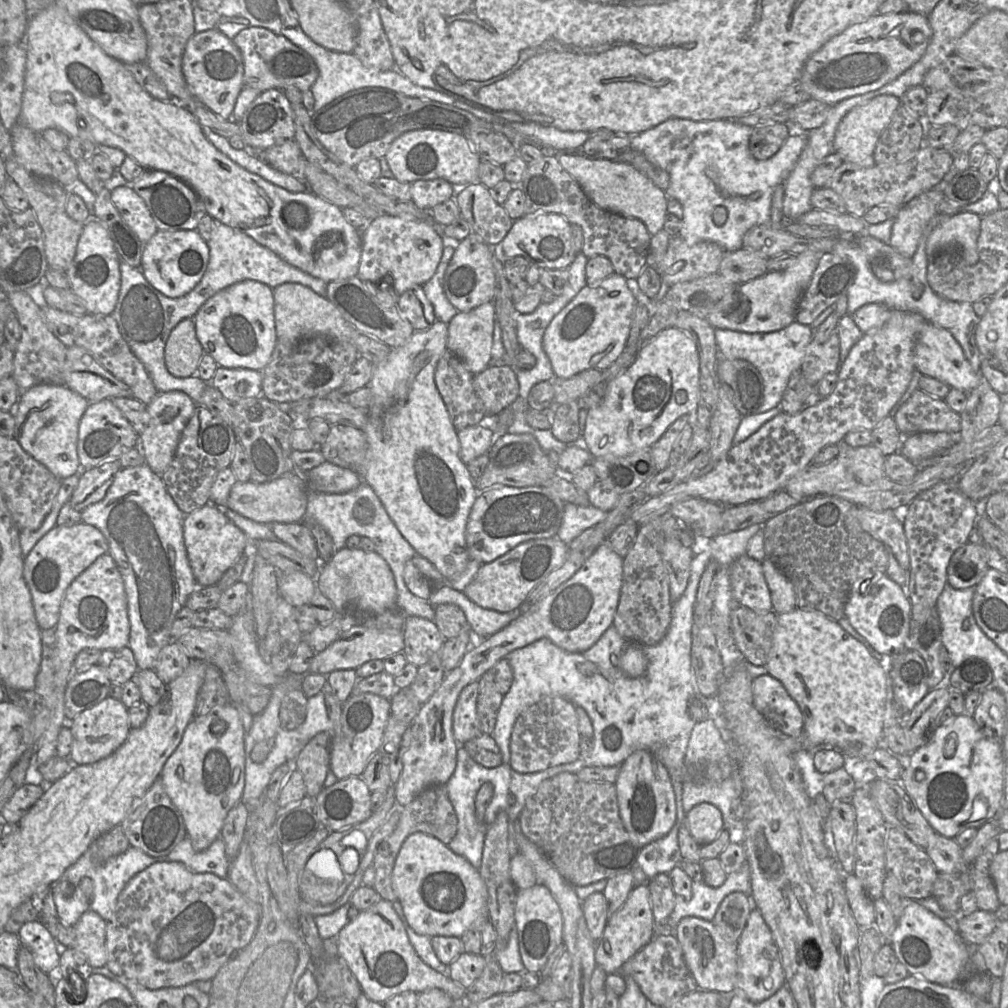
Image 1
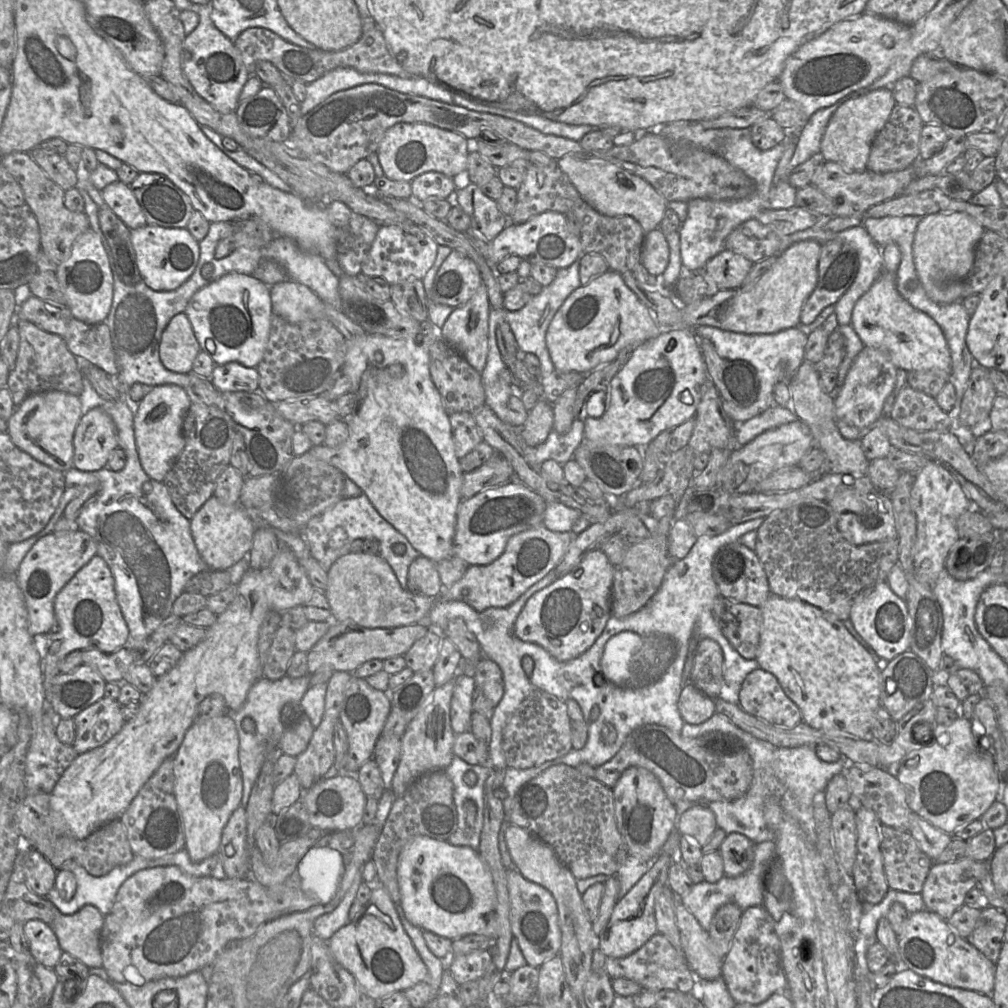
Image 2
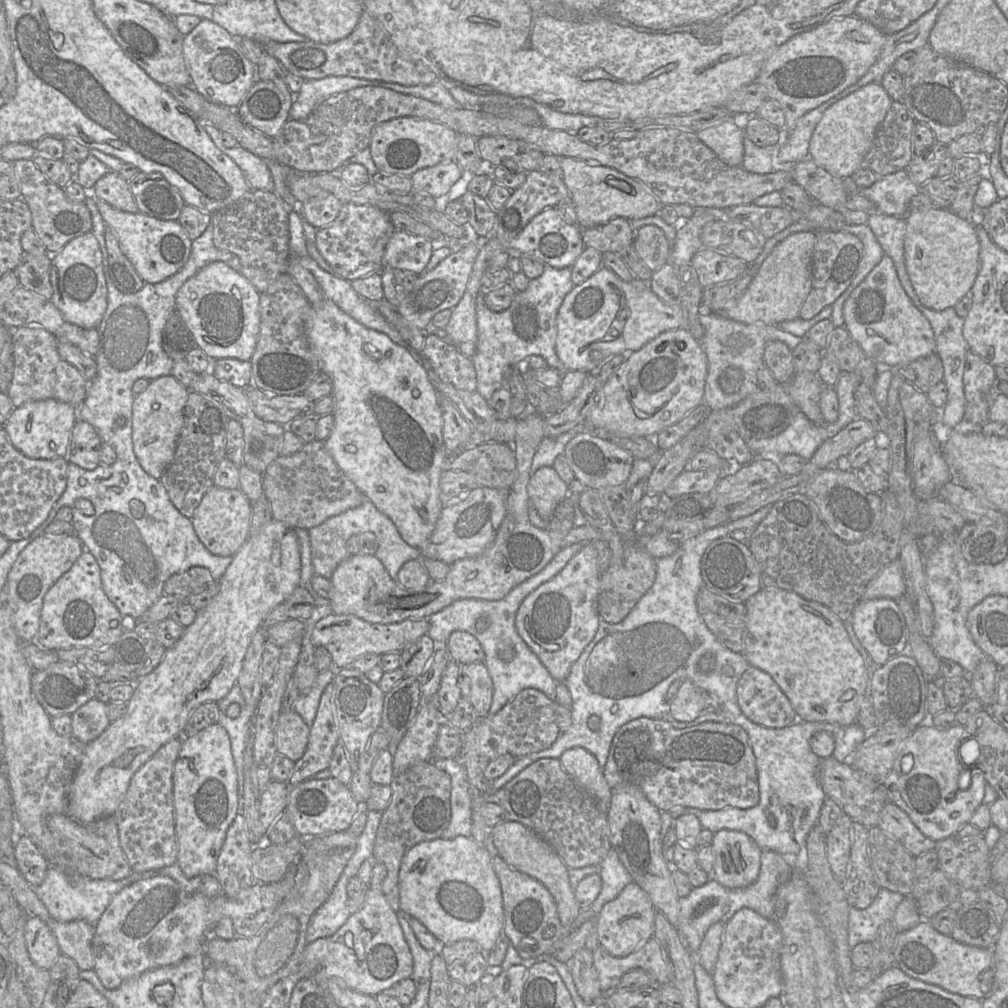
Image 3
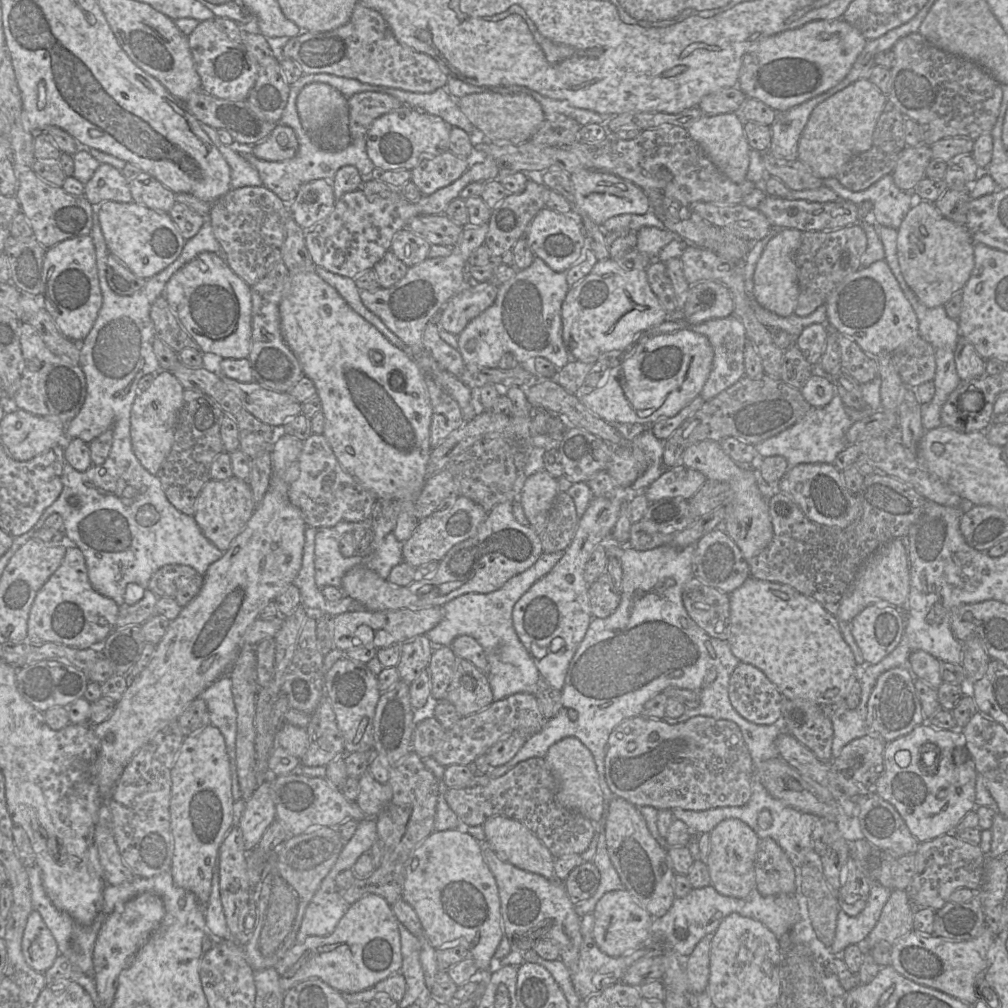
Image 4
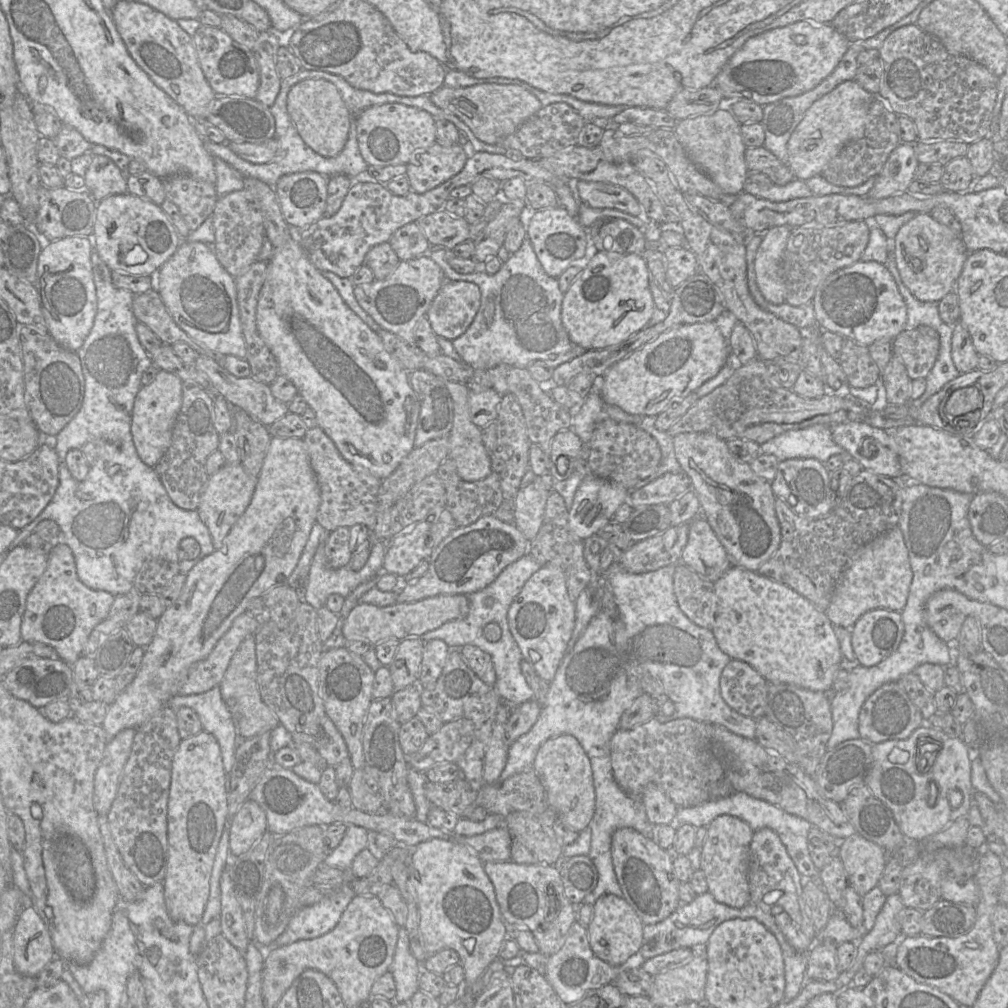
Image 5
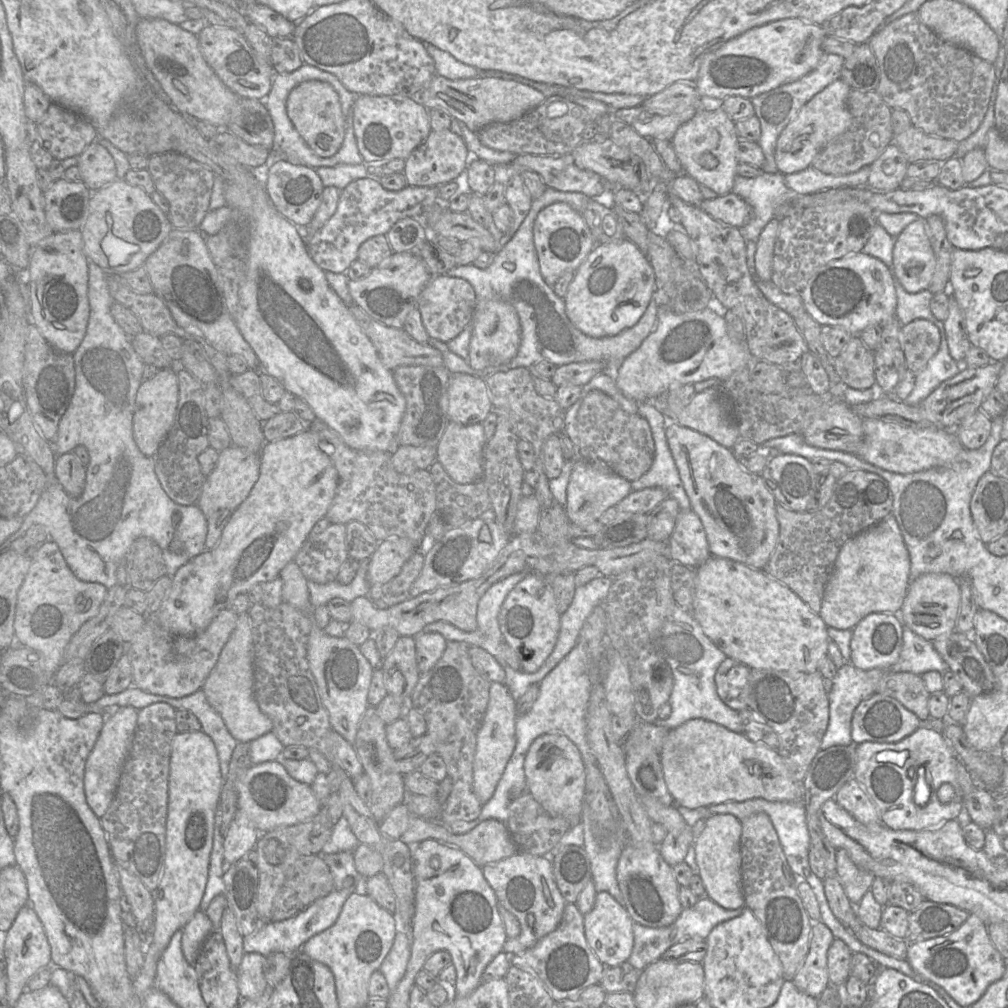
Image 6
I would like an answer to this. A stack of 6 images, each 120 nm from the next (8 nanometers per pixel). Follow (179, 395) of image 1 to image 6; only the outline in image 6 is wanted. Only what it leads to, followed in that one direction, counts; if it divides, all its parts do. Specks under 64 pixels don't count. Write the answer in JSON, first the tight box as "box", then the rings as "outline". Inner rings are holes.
{"box":[133,367,178,457],"outline":[[[173,367],[159,369],[154,377],[141,383],[136,394],[133,437],[145,456],[153,457],[167,437],[175,419],[178,399],[178,377]]]}

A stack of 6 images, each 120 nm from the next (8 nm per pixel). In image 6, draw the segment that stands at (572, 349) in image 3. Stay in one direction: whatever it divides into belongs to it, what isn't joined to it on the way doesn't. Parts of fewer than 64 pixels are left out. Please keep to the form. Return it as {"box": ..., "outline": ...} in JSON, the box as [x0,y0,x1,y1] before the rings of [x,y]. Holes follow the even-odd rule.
{"box":[565,239,656,336],"outline":[[[629,239],[595,245],[575,272],[565,295],[566,315],[587,336],[614,336],[637,324],[656,290],[653,267]]]}

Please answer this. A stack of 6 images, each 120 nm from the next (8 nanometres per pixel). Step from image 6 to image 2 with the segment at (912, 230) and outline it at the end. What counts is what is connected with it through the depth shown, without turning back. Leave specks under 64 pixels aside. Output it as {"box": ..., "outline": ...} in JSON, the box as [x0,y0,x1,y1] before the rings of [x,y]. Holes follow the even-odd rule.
{"box":[914,213,985,304],"outline":[[[936,213],[921,218],[914,235],[915,270],[927,297],[938,304],[961,302],[962,284],[974,265],[976,247],[985,229],[966,213]]]}

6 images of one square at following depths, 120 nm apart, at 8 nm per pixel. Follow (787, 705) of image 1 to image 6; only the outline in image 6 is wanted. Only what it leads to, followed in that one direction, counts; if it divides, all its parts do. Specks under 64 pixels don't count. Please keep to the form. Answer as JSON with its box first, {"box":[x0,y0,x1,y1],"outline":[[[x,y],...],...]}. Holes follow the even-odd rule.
{"box":[715,657,749,712],"outline":[[[728,657],[715,674],[715,685],[720,699],[738,712],[748,708],[749,674],[749,667]]]}

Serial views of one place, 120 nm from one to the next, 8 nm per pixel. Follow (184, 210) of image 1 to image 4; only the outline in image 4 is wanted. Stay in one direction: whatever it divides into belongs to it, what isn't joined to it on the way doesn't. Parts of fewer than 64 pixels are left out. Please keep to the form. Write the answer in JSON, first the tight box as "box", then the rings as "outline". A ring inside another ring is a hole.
{"box":[129,172,176,213],"outline":[[[146,172],[129,180],[129,187],[132,200],[150,209],[168,213],[176,203],[175,193]]]}

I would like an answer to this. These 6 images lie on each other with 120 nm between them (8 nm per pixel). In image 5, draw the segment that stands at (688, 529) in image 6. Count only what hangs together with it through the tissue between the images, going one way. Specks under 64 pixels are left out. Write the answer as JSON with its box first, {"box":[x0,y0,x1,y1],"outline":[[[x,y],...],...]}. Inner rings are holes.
{"box":[680,516,731,583],"outline":[[[702,516],[693,519],[680,563],[715,583],[731,567],[728,555],[710,524]]]}

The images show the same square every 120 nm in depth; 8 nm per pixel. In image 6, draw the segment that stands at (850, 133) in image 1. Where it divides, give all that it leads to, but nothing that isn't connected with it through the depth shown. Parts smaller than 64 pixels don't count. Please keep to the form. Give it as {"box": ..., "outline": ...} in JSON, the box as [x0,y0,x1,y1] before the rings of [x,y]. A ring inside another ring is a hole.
{"box":[775,79,852,175],"outline":[[[837,79],[802,106],[795,119],[783,129],[776,143],[775,162],[780,173],[787,175],[806,169],[833,138],[850,127],[852,117],[847,107],[850,90],[847,83]]]}

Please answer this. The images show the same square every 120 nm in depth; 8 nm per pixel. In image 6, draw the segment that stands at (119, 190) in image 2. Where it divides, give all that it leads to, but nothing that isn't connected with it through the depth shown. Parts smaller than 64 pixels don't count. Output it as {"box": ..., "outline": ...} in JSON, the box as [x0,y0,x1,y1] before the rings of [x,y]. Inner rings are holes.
{"box":[79,141,117,190],"outline":[[[97,141],[79,155],[82,181],[90,190],[99,190],[117,179],[116,164],[108,150]]]}

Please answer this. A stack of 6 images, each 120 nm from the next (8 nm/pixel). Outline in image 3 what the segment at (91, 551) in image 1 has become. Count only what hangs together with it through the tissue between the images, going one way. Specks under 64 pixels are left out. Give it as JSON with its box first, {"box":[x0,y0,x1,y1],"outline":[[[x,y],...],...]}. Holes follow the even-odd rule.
{"box":[4,535,87,642],"outline":[[[41,535],[18,555],[7,576],[4,597],[13,609],[13,622],[21,642],[35,642],[40,626],[43,598],[49,588],[87,551],[77,535]]]}

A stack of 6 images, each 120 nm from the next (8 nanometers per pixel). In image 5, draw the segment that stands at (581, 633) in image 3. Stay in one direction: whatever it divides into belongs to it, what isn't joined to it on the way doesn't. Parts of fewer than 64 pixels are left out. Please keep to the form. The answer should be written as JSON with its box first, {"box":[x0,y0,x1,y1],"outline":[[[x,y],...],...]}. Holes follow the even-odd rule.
{"box":[507,476,627,683],"outline":[[[586,476],[577,488],[571,508],[568,523],[572,534],[580,540],[595,535],[602,527],[611,522],[615,511],[626,502],[627,489],[610,480],[597,476]],[[547,563],[536,571],[514,598],[508,609],[507,619],[523,659],[532,664],[542,679],[550,683],[567,653],[568,642],[575,626],[575,602],[568,595],[562,568]],[[531,649],[540,655],[538,661],[532,661]]]}

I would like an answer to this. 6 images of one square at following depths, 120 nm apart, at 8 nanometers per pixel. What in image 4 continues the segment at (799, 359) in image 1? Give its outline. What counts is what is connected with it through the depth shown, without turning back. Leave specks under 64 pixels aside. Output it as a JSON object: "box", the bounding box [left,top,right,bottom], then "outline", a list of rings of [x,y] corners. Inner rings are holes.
{"box":[686,315,748,401],"outline":[[[734,315],[725,318],[711,319],[695,325],[688,325],[686,328],[690,328],[692,331],[706,336],[714,350],[712,370],[700,393],[704,401],[708,401],[734,385],[745,375],[744,348],[748,341],[746,330],[741,321]]]}

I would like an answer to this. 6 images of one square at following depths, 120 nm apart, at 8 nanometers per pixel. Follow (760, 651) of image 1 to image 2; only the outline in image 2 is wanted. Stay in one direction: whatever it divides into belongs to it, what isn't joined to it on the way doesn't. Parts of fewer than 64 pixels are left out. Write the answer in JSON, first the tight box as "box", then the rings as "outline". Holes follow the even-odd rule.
{"box":[712,596,763,659],"outline":[[[719,596],[712,614],[731,646],[744,659],[756,659],[763,623],[760,608]]]}

